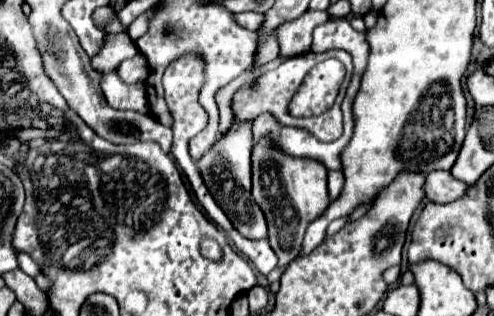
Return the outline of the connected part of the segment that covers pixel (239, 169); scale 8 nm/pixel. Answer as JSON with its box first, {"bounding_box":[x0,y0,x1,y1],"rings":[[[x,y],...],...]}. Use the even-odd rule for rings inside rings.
{"bounding_box":[199,121,267,239],"rings":[[[253,121],[233,123],[227,133],[221,133],[215,145],[199,159],[199,171],[205,187],[217,201],[217,205],[231,219],[235,229],[249,239],[267,237],[267,223],[261,209],[255,205],[251,197],[251,147],[253,147]]]}

